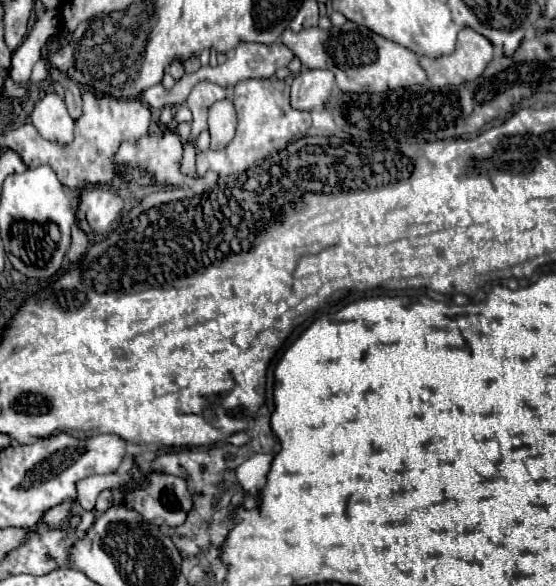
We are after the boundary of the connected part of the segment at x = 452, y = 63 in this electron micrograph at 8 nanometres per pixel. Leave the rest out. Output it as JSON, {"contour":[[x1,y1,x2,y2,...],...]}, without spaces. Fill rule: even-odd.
{"contour":[[465,27,459,33,455,53,443,55,439,59,419,57,419,63,425,69,427,79,435,87,445,87,471,83,485,71,491,57,493,57,491,41,479,35,477,31]]}

